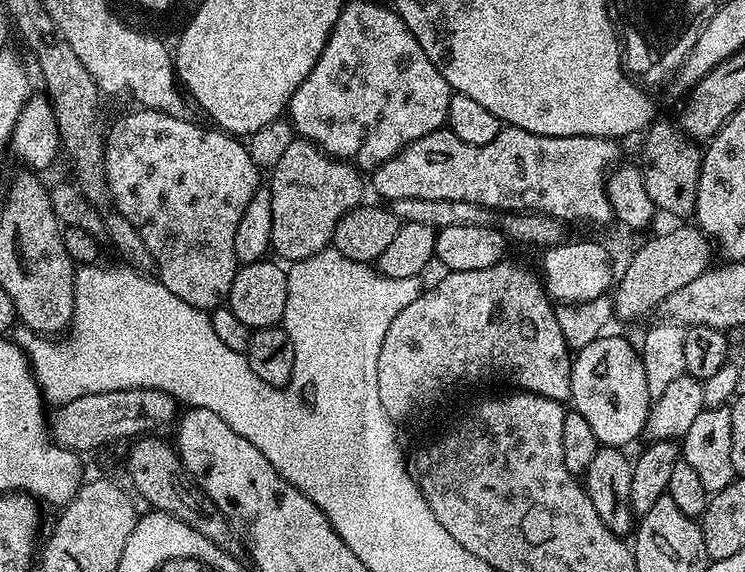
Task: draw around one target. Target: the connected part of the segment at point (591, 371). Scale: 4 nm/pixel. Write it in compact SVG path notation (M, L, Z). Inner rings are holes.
M599 336L590 346L579 349L572 361L571 407L590 425L597 445L627 449L648 426L653 396L646 386L646 370L635 343L620 336Z

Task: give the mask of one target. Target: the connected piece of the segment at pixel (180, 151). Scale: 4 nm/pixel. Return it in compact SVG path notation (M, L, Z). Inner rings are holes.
M141 107L140 112L132 112L129 116L124 116L120 121L117 122L116 125L109 127L106 132L106 139L104 142L104 173L106 174L106 182L108 183L108 194L113 204L115 211L120 212L123 216L130 221L130 223L138 230L138 234L142 234L142 242L146 242L146 246L150 250L150 254L154 254L154 262L156 263L158 269L158 279L160 283L166 286L166 290L170 290L170 294L178 294L178 298L182 298L182 302L190 302L190 306L194 306L195 308L203 308L205 310L211 310L213 308L221 307L227 301L228 291L230 290L230 286L234 282L234 274L236 273L236 269L238 267L238 261L236 255L234 254L234 234L238 231L238 222L242 219L242 210L246 210L246 205L250 203L250 198L254 198L254 194L256 193L256 189L261 187L262 180L260 180L260 176L262 176L261 169L256 167L255 162L250 158L250 154L248 153L247 147L237 137L228 135L227 132L222 132L217 130L215 127L207 126L208 128L203 128L202 125L196 124L197 122L193 122L192 120L183 120L182 118L174 118L170 114L166 114L165 112L159 112L157 108L146 108Z

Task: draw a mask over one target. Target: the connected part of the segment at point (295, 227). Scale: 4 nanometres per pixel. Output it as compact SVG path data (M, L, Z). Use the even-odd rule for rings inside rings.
M294 138L286 146L282 158L270 169L270 176L270 210L274 210L271 251L277 252L281 261L305 260L329 247L336 223L365 199L366 180L360 177L361 169L325 154L315 142L303 138Z

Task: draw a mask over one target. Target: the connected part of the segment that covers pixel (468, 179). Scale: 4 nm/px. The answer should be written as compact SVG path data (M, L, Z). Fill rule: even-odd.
M504 126L494 142L486 142L486 146L470 146L470 142L462 142L462 138L453 132L441 130L418 138L397 156L378 165L371 173L370 188L384 202L398 198L451 198L453 202L474 202L493 210L541 212L565 225L608 224L614 220L608 201L608 173L621 159L616 144L619 143L615 139L603 136L543 136Z

